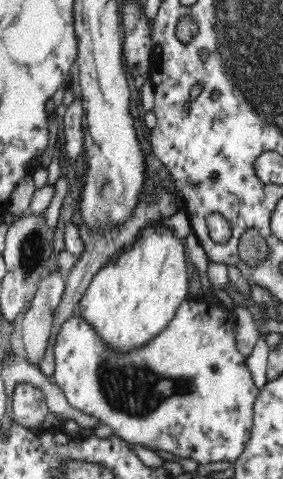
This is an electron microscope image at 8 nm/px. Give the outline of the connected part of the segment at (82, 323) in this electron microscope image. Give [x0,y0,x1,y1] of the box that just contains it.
[53,299,259,463]

